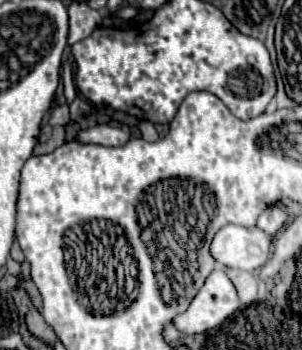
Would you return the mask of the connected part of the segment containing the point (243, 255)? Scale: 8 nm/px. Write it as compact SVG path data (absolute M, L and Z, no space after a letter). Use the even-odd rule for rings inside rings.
M225 225L209 247L213 259L225 267L255 271L263 267L271 255L271 237L257 227Z

